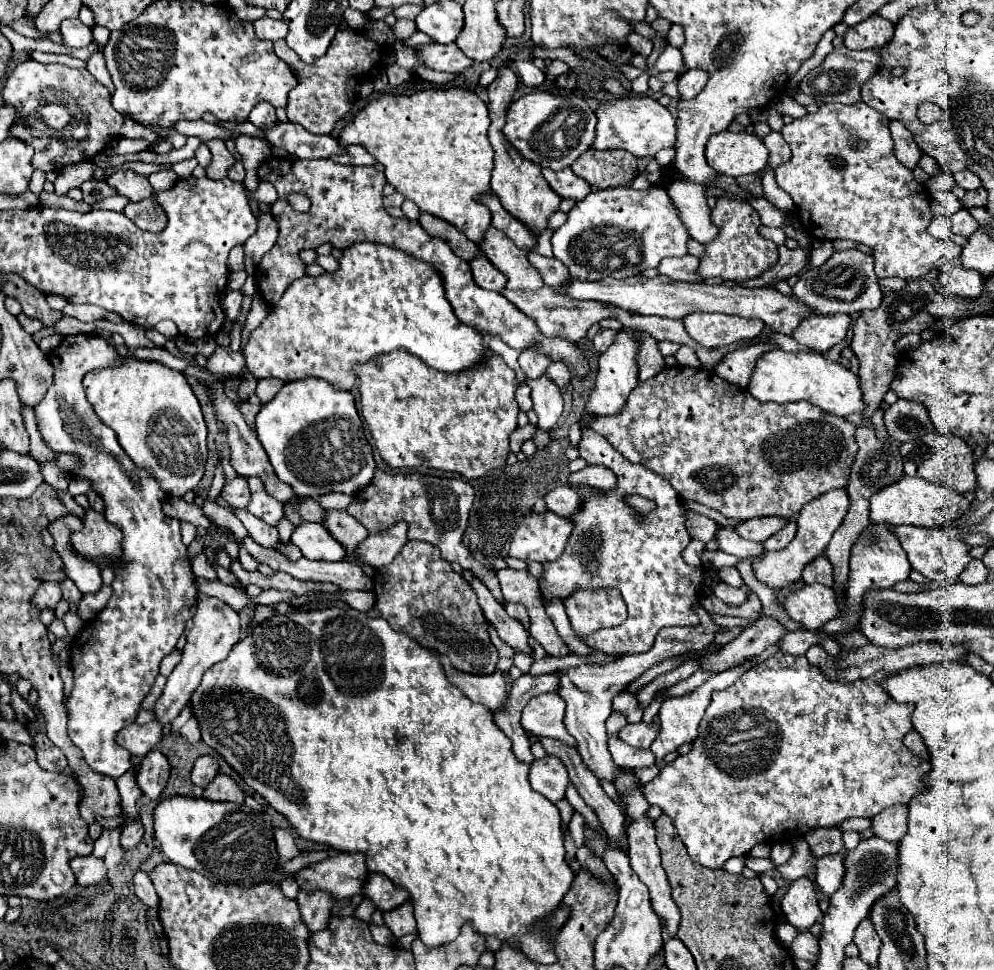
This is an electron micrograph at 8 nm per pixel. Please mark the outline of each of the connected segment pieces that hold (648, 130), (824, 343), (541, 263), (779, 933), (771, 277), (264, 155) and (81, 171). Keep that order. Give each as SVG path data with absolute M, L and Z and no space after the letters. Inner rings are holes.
M636 97L636 99L622 99L612 103L602 103L596 111L598 125L596 125L596 139L590 145L592 149L624 149L630 151L634 157L654 157L664 147L674 147L676 143L676 119L672 113L662 107L652 97Z
M844 313L812 315L810 319L800 323L800 329L796 329L792 337L800 345L816 353L826 353L846 337L848 327L850 327L850 317Z
M532 251L528 253L528 261L538 269L538 273L542 275L542 281L546 287L556 289L556 285L564 285L564 281L568 281L568 269L564 269L564 265L558 259L548 259L542 257L540 253Z
M780 923L778 929L776 929L776 939L784 945L784 947L790 947L792 939L796 937L796 927L792 927L790 923Z
M784 245L780 247L780 257L776 261L776 265L772 269L768 269L768 273L762 273L760 277L754 277L752 281L742 281L738 285L742 287L766 287L772 285L776 281L784 281L790 279L792 275L798 275L806 265L806 253L804 249L786 249Z
M240 135L236 139L236 149L242 155L242 163L246 167L246 179L244 179L244 187L248 193L258 189L258 165L262 165L266 159L270 159L270 143L262 141L258 137L248 137L248 135Z
M92 159L76 163L76 165L68 165L64 169L58 171L58 177L54 181L54 189L58 195L66 195L70 189L78 187L80 183L84 183L86 179L90 179L94 175L96 163Z

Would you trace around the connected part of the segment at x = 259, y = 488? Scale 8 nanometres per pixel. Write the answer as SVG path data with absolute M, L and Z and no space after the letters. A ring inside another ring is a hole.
M252 477L252 479L248 479L248 485L250 485L250 491L252 491L252 499L250 499L246 509L254 517L262 519L264 523L276 527L278 521L284 517L284 505L264 491L264 485L262 485L260 479Z

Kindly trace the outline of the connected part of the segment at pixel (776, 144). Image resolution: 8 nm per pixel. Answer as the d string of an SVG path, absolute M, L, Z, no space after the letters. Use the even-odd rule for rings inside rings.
M770 131L770 135L766 135L762 141L764 141L764 145L766 145L768 151L770 151L770 159L768 159L766 167L776 169L778 165L782 165L782 163L786 163L786 161L790 159L790 147L788 147L788 143L784 141L782 133Z

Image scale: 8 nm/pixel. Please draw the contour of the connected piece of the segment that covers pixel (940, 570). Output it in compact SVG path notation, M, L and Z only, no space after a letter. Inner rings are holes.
M900 525L900 527L892 527L892 531L900 539L900 545L904 547L912 569L940 585L956 579L964 571L964 567L972 561L972 557L968 553L970 547L962 543L962 539L968 535L968 531L964 531L964 529L944 529L944 527L924 529L924 527Z

